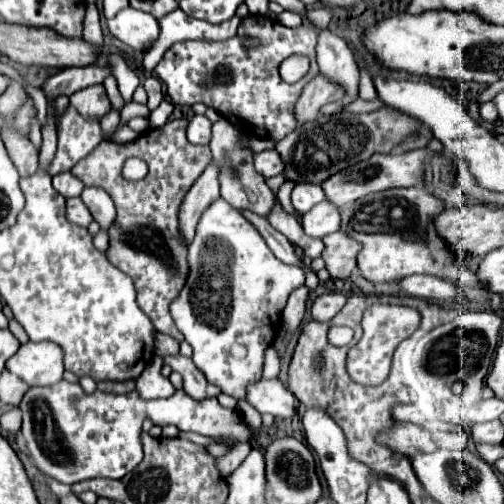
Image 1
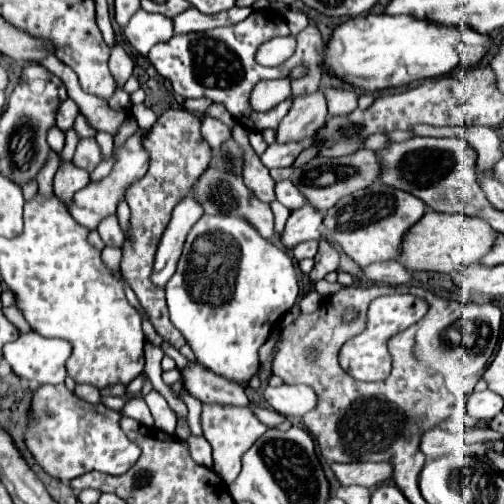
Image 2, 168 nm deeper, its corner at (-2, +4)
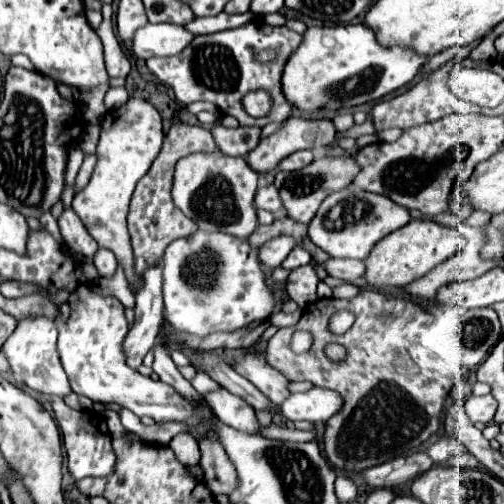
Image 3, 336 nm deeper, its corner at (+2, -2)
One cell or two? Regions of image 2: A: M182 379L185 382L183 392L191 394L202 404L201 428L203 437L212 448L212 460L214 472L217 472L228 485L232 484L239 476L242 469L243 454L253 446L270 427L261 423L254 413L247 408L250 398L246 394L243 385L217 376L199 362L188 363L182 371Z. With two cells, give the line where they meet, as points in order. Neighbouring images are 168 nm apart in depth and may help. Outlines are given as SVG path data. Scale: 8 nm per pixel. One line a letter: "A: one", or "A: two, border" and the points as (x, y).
A: two, border (203, 403), (215, 402), (246, 407)

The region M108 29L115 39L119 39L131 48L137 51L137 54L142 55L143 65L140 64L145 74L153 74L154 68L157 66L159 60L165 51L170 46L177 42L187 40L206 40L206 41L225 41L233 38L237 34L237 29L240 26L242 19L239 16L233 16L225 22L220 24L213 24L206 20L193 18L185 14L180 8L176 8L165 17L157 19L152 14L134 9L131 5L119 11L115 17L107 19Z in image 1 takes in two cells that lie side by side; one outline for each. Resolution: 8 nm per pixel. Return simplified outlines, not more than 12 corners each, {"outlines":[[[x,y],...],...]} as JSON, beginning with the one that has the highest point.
{"outlines":[[[131,5],[106,21],[111,35],[149,51],[157,18]],[[176,8],[158,19],[161,33],[142,55],[145,74],[165,51],[187,40],[225,41],[242,19],[220,24],[193,18]]]}

